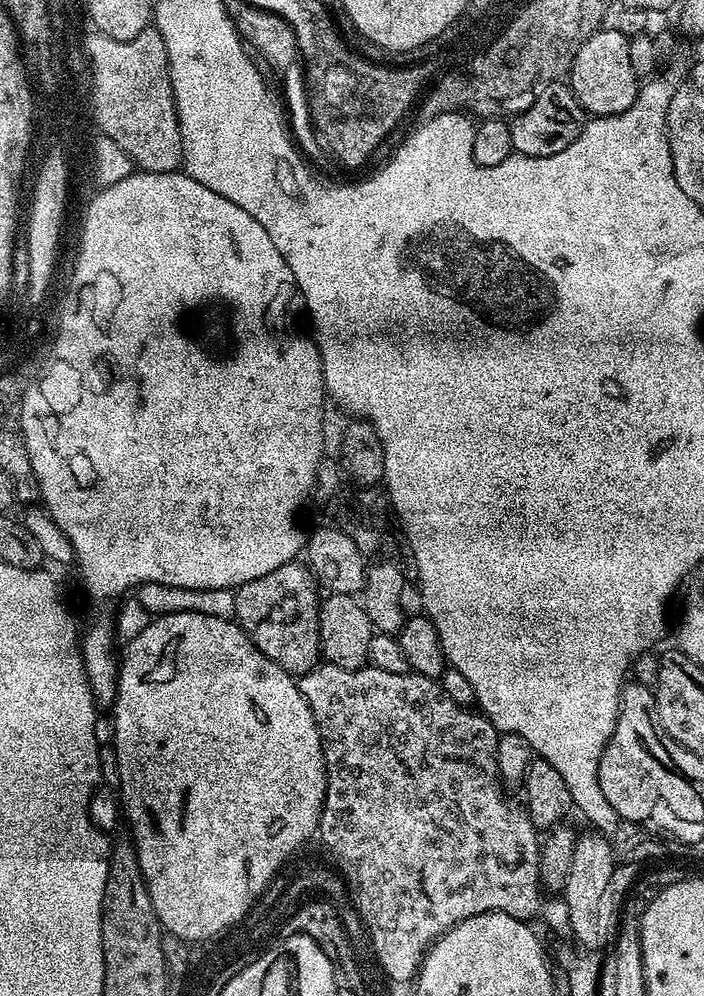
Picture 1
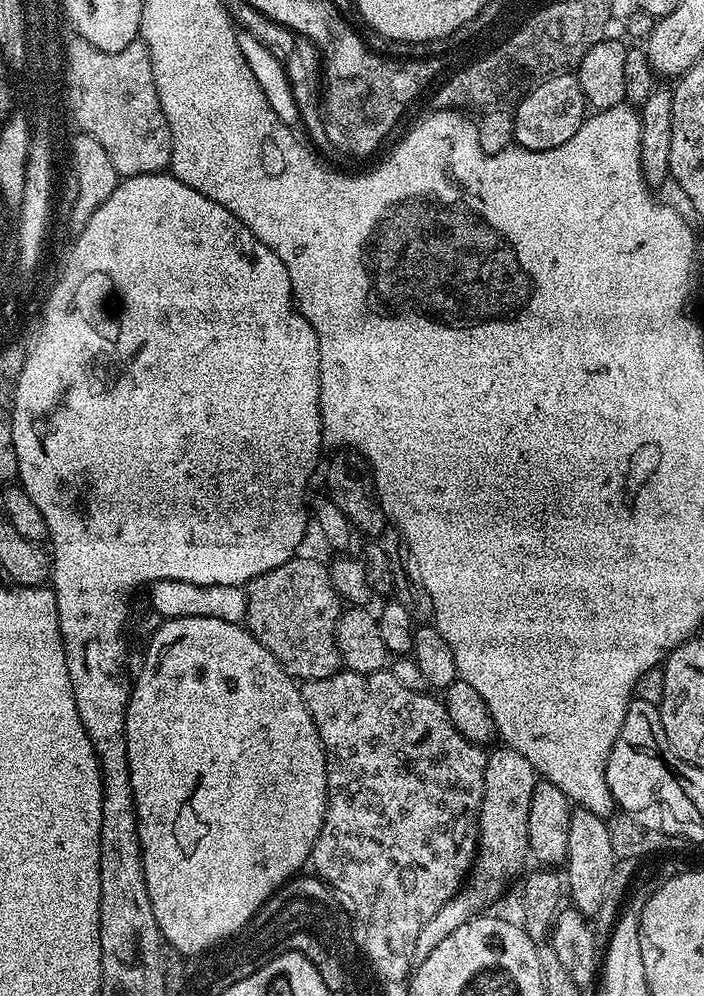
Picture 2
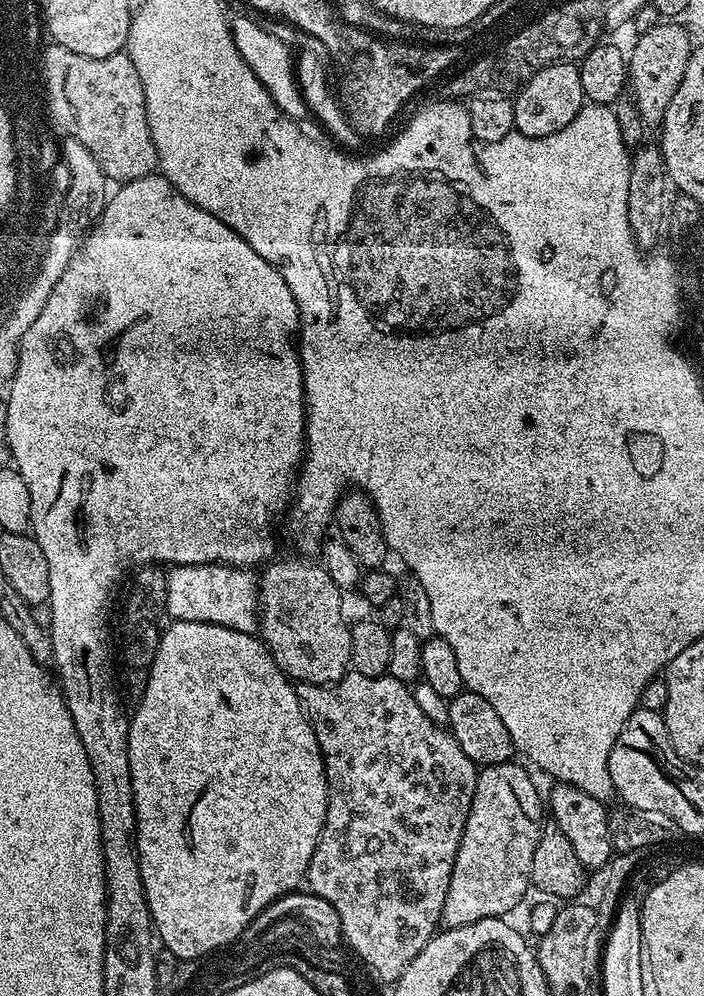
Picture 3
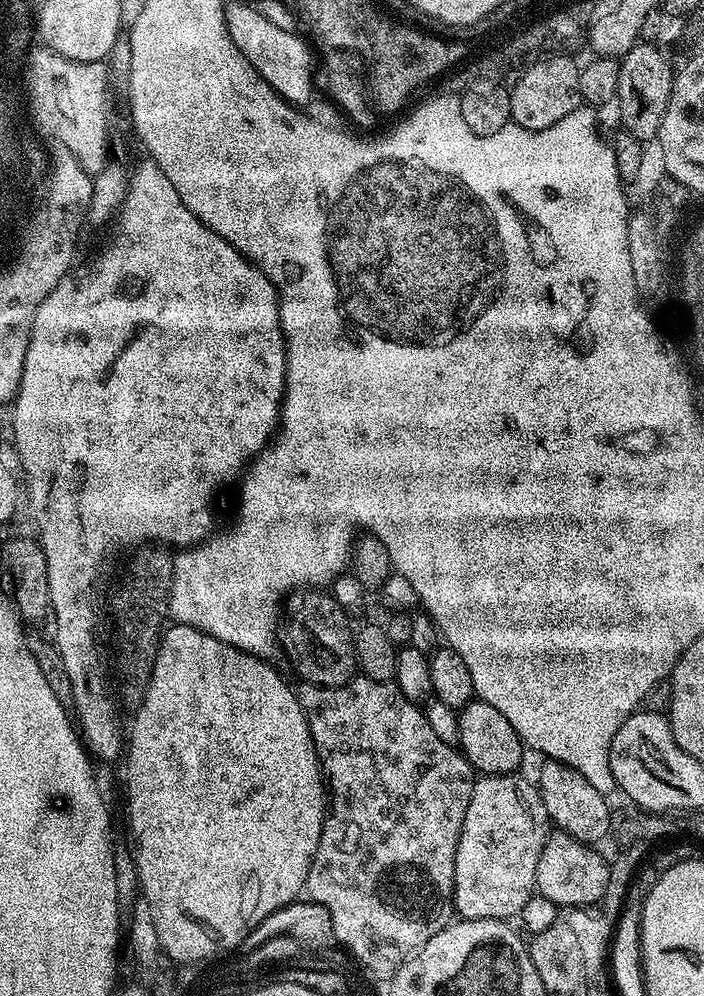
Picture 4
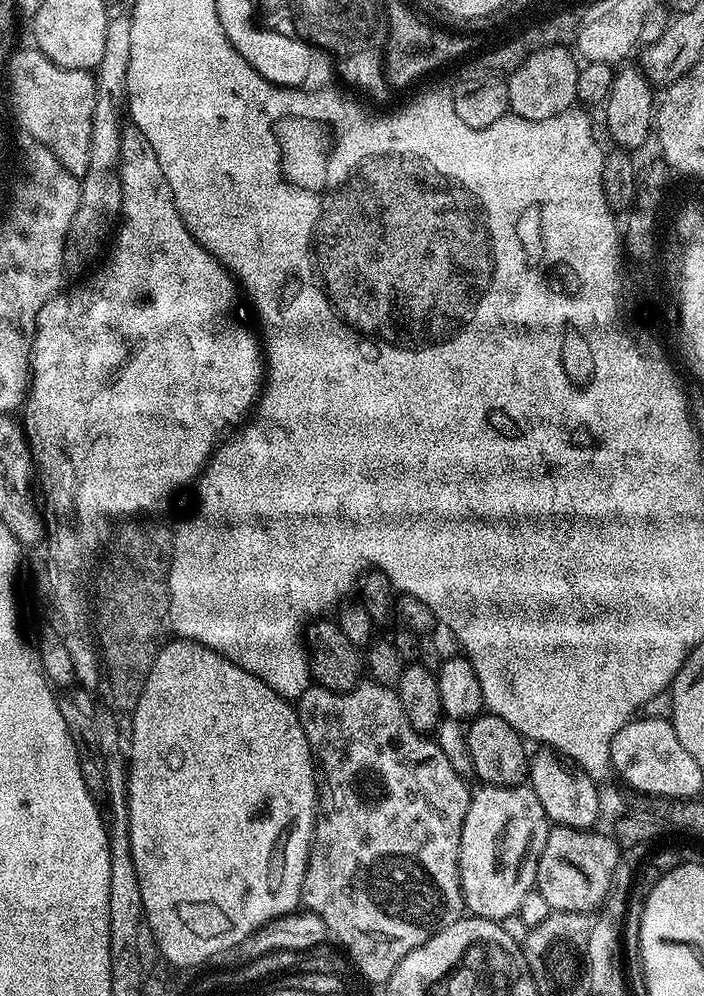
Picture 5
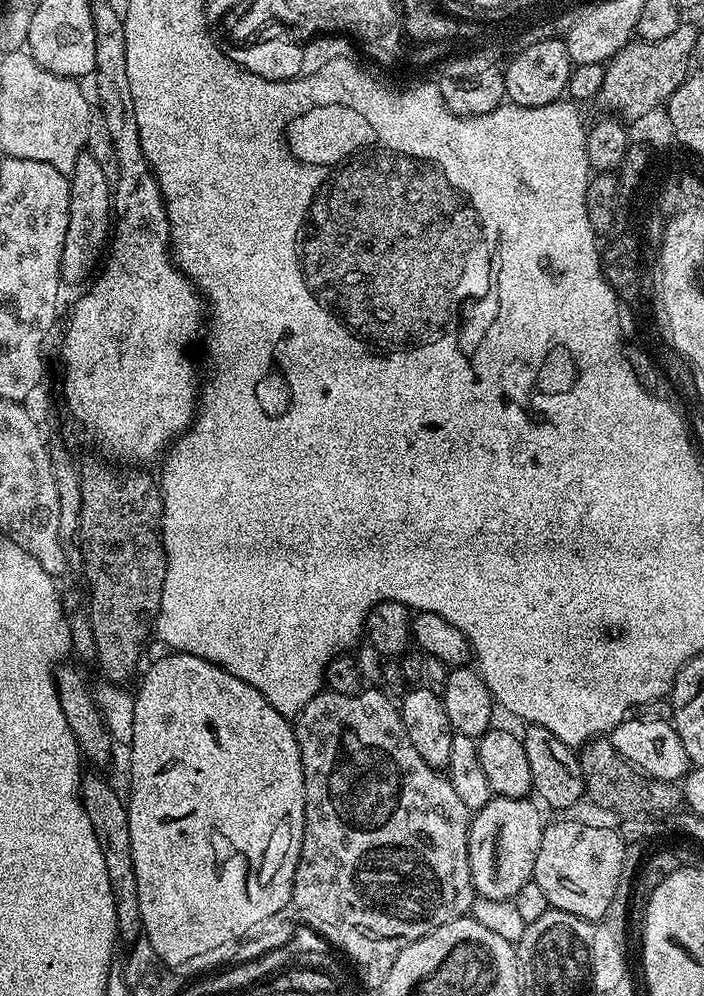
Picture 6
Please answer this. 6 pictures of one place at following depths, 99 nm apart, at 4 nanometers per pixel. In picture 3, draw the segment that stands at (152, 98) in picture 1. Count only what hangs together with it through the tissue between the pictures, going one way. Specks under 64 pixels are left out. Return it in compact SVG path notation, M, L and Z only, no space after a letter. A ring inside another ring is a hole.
M53 48L48 52L47 69L52 113L62 126L63 135L72 136L74 140L82 142L82 146L86 146L86 150L94 154L109 181L137 180L143 176L151 176L157 171L156 147L146 118L142 78L138 78L138 70L134 68L134 62L128 57L127 51L118 51L101 63L99 60L80 59L79 56L64 52L63 48Z

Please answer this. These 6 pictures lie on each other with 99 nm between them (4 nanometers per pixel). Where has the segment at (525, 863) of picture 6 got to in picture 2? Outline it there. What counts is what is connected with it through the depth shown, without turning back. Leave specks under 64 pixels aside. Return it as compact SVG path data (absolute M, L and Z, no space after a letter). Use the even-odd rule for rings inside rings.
M509 746L499 747L493 747L488 752L484 793L478 817L476 858L472 861L466 883L460 891L437 910L434 918L426 922L426 926L422 926L418 942L414 942L413 965L426 962L426 958L430 958L430 953L434 951L434 946L439 946L447 936L454 934L458 926L462 926L467 920L475 920L485 910L491 909L488 907L503 894L504 887L516 875L519 877L525 871L524 863L529 863L526 822L530 822L530 798L534 794L538 774L534 766L530 766L530 762L526 762L526 758L518 754L518 750Z

